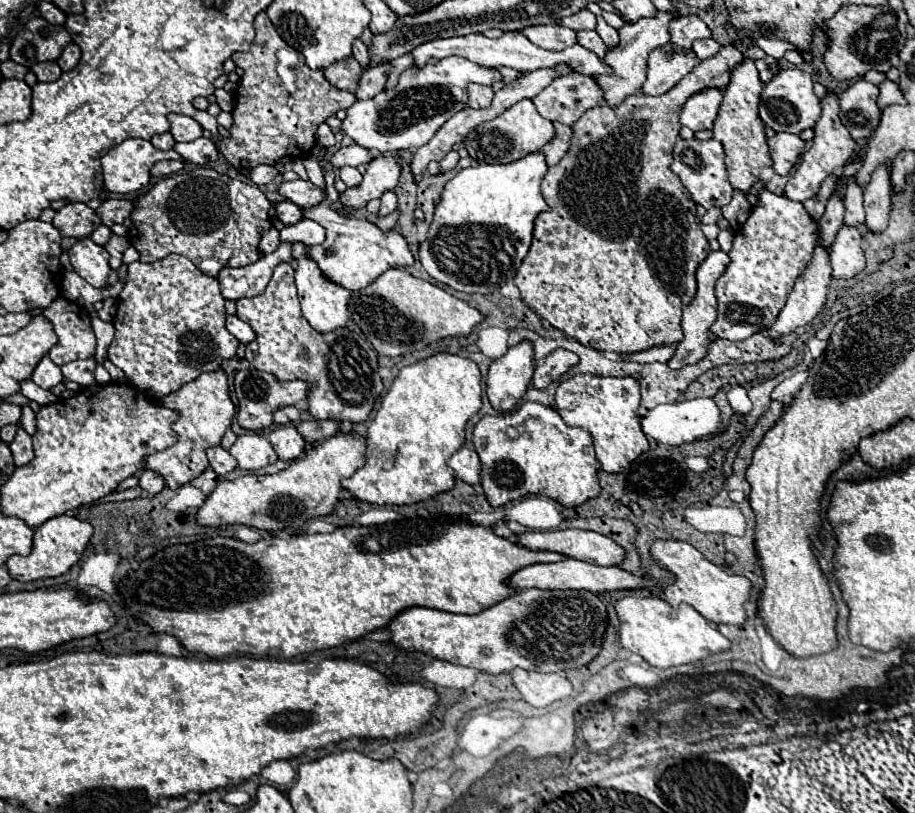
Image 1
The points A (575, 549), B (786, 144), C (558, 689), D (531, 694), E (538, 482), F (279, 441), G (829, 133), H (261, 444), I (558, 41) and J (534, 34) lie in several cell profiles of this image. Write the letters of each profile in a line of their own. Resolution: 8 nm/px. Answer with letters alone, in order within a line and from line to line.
A
B
C D
E
F
G
H
I J

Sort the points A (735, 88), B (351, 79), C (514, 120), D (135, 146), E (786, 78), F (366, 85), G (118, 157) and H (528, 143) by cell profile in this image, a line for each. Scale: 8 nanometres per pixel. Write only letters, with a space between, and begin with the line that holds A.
A
B
C H
D G
E
F

